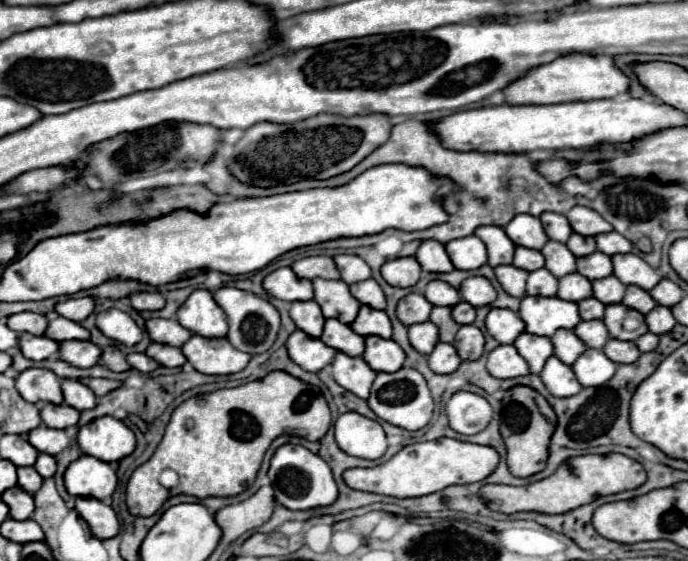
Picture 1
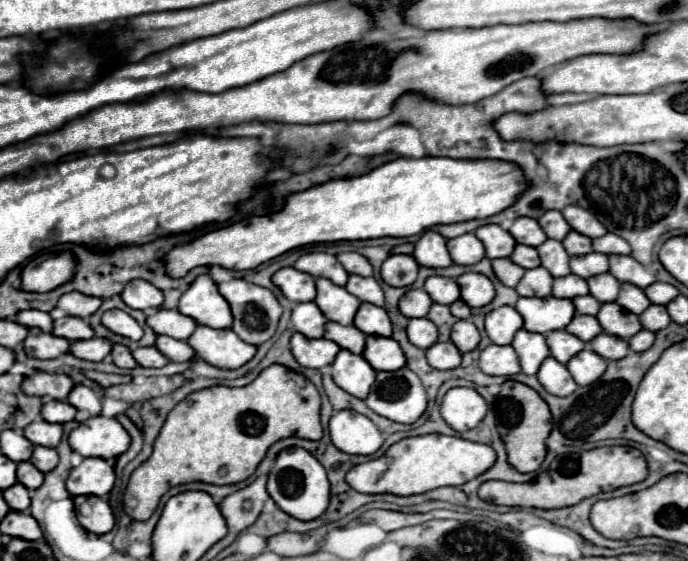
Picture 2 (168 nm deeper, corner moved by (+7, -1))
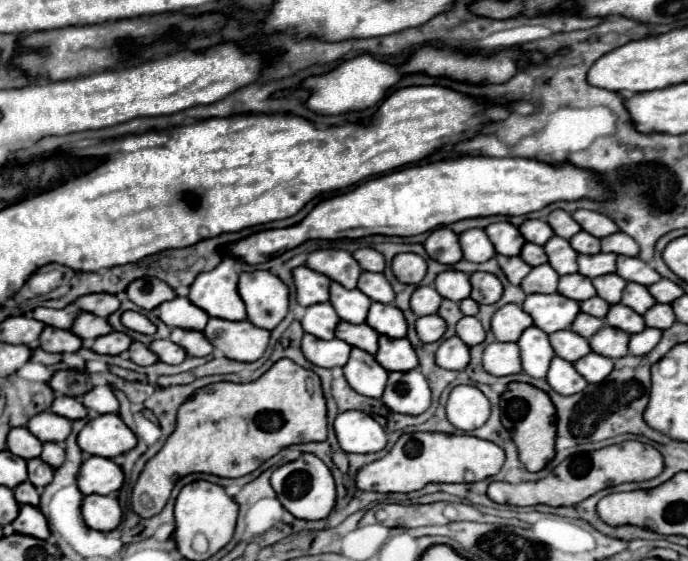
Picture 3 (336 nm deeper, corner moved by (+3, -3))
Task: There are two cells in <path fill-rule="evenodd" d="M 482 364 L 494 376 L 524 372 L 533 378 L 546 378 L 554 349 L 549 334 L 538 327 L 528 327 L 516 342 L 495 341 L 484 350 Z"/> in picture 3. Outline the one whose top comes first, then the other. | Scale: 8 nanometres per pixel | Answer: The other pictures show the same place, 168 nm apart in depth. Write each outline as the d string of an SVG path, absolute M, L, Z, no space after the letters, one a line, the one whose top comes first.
M528 327L518 339L517 346L520 349L522 372L533 378L546 378L554 349L549 342L549 334L544 333L538 327Z
M495 341L484 350L482 364L485 371L494 376L522 373L520 349L517 342Z

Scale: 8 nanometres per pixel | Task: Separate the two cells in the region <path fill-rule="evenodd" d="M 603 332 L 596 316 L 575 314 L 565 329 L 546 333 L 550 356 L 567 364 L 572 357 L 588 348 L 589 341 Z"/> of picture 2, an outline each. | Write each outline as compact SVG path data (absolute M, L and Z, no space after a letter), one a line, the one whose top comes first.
M575 314L569 325L565 327L568 333L572 333L574 337L579 337L581 341L589 344L591 339L603 332L596 316Z
M566 329L546 333L546 343L550 349L550 356L563 364L567 364L577 353L588 348L587 343L568 333Z

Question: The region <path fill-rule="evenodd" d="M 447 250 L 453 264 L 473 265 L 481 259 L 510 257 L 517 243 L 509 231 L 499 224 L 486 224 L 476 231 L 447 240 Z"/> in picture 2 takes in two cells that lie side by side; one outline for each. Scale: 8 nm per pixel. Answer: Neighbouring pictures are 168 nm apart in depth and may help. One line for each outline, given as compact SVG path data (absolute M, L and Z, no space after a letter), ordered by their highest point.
M486 224L476 229L475 235L485 247L489 260L510 257L517 243L509 231L499 224Z
M475 232L465 233L460 237L447 240L447 250L453 258L453 264L473 265L486 257L485 247Z

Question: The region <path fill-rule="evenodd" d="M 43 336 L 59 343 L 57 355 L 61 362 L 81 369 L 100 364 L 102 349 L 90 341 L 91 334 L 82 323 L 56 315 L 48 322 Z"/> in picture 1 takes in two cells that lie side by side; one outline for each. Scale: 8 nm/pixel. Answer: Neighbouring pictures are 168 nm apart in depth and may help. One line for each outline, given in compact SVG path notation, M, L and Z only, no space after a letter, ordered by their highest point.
M56 315L48 322L48 327L43 336L59 343L67 340L90 341L91 334L86 328L82 327L82 323Z
M67 340L59 342L59 360L70 366L81 369L90 369L94 365L99 365L102 349L92 341Z

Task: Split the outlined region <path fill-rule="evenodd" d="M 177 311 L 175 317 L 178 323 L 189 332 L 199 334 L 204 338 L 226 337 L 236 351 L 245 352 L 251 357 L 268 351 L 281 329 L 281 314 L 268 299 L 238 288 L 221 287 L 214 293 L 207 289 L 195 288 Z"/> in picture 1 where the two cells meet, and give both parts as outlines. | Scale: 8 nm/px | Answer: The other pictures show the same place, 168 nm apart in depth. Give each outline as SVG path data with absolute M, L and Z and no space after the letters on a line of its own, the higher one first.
M221 287L213 293L213 300L224 312L229 326L225 337L236 351L245 352L254 357L268 351L274 344L278 331L281 329L281 314L268 299L238 288Z
M195 288L176 312L178 323L189 332L204 338L225 338L229 326L209 290Z

